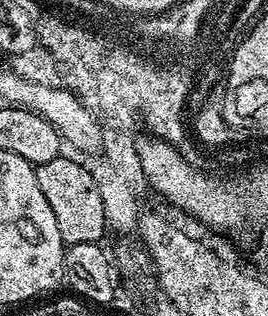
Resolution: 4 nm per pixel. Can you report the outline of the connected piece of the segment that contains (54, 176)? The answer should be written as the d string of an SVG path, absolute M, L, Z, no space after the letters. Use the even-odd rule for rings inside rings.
M60 154L56 158L52 158L52 162L44 162L37 165L34 169L36 174L36 182L40 182L40 191L44 193L44 199L47 200L48 206L52 206L52 214L56 214L56 226L60 230L60 238L63 245L69 246L71 244L79 244L80 242L92 242L93 244L99 243L103 238L102 235L107 235L108 229L105 222L104 201L100 196L100 190L97 188L97 182L93 180L93 174L89 172L85 163L77 164L74 160L69 160L66 154Z

